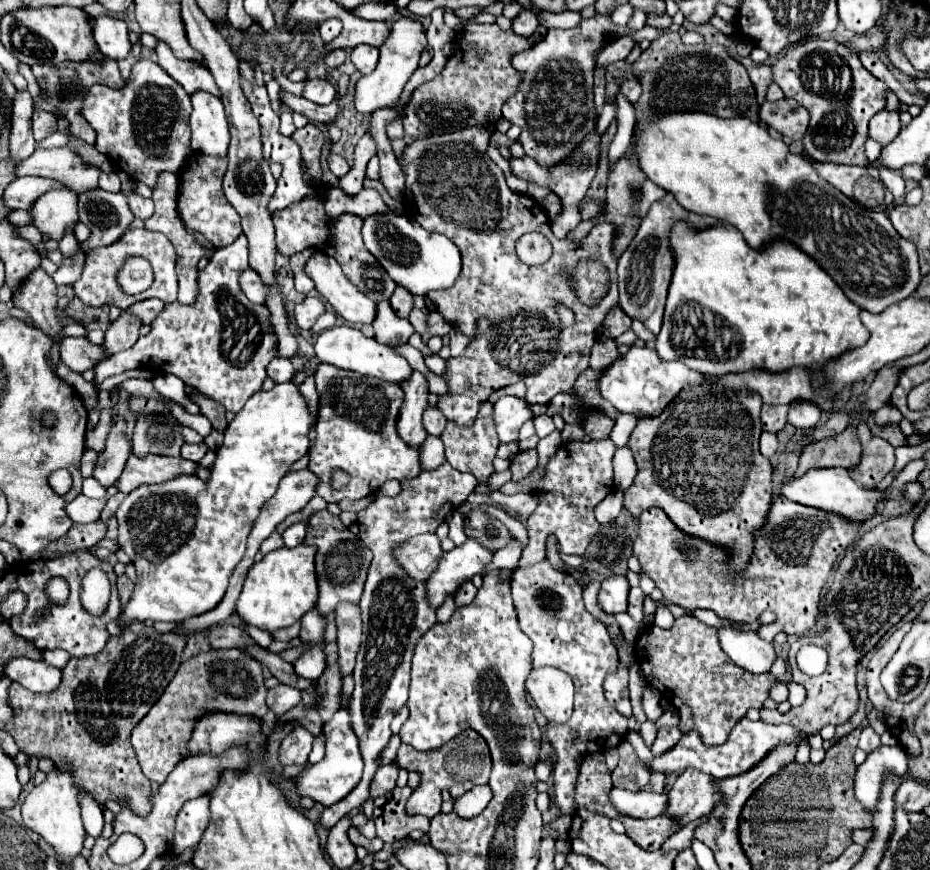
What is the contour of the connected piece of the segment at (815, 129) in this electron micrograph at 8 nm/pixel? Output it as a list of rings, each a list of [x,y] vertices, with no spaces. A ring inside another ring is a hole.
[[[806,40],[798,46],[792,46],[772,64],[774,82],[784,90],[786,98],[796,100],[810,112],[810,126],[802,138],[804,152],[818,162],[848,164],[848,166],[870,166],[870,160],[864,154],[864,142],[868,140],[868,122],[870,118],[884,110],[886,104],[886,84],[874,78],[860,62],[858,54],[848,50],[836,40]]]

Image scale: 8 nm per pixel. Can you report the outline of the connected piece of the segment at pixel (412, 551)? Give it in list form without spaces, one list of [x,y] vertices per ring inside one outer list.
[[[426,532],[400,544],[394,556],[410,576],[416,576],[416,580],[426,580],[436,572],[442,552],[440,538],[434,532]]]

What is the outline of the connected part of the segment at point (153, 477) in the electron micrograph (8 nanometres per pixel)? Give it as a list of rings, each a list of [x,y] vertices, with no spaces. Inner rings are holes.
[[[146,454],[144,458],[130,456],[126,468],[122,470],[120,478],[116,480],[116,488],[124,494],[132,492],[138,488],[138,484],[160,484],[166,482],[178,474],[194,474],[196,464],[178,456],[156,456],[156,454]]]

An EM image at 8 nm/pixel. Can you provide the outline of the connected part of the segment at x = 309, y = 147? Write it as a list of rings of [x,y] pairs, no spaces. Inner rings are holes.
[[[306,124],[304,128],[296,130],[296,132],[292,134],[292,138],[294,138],[296,144],[300,146],[300,150],[302,150],[302,160],[306,162],[306,168],[310,168],[310,174],[320,180],[320,176],[322,176],[322,170],[320,170],[320,150],[322,150],[324,134],[320,132],[318,126]]]

